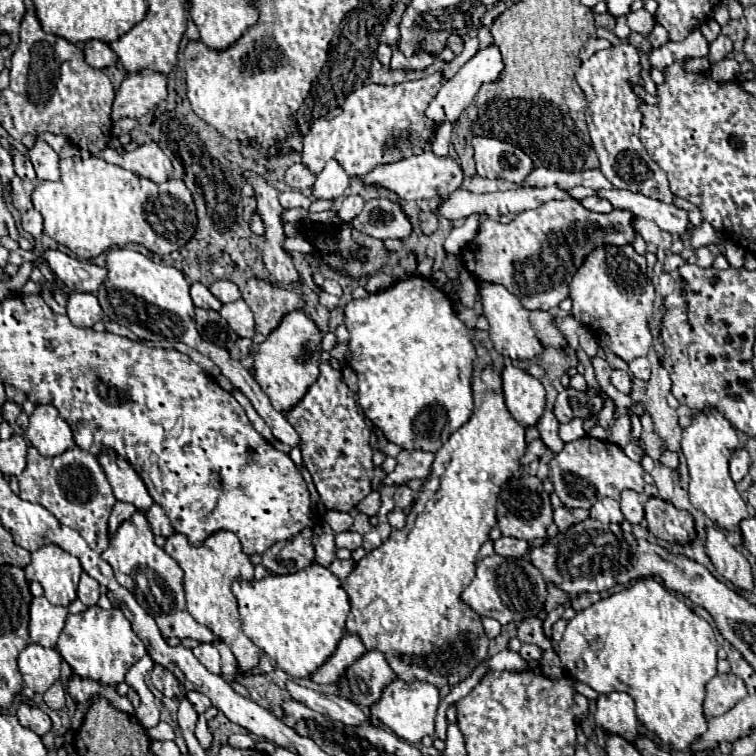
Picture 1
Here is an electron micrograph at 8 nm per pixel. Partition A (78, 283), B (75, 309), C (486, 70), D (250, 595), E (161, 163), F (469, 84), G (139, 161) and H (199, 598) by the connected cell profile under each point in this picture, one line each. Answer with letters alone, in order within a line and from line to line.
A
B
C F
D
E G
H

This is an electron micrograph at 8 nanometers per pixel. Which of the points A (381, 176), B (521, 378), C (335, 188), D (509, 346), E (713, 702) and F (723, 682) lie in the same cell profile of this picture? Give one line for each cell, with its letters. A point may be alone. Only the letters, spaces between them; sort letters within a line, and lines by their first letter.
A
B
C
D
E F

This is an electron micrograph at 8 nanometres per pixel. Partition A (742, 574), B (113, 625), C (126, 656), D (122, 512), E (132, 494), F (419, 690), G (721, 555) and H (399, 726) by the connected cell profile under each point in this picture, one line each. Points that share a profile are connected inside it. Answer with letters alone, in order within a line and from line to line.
A G
B C
D
E
F H

